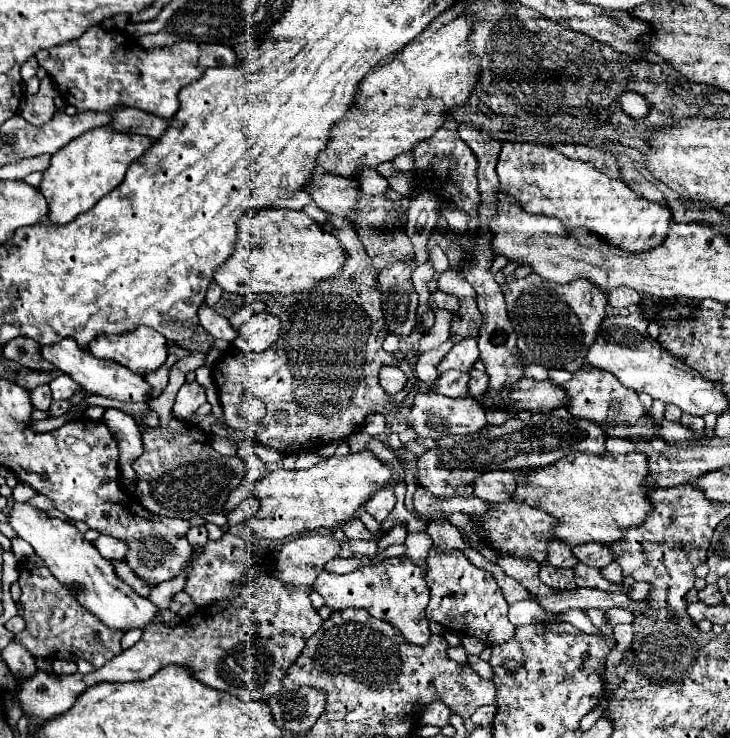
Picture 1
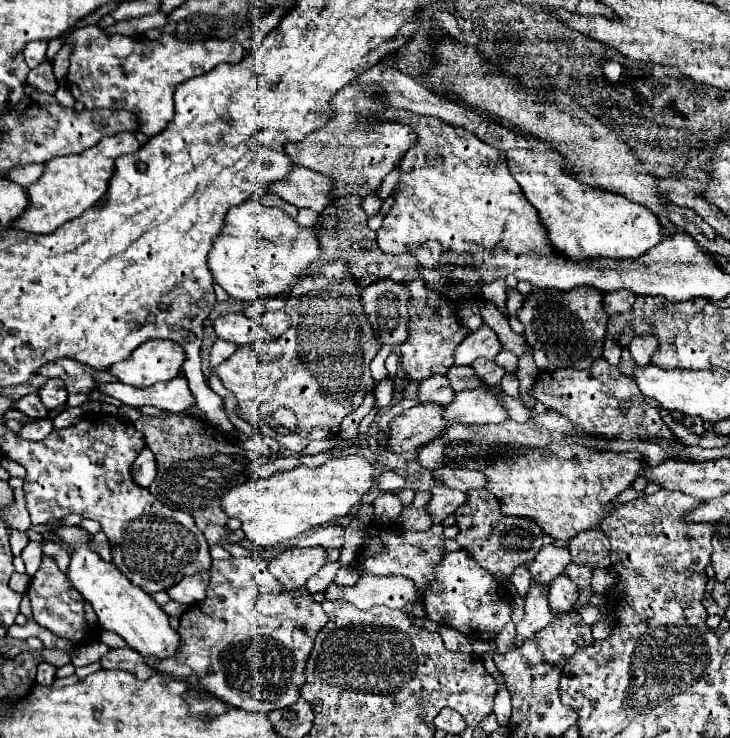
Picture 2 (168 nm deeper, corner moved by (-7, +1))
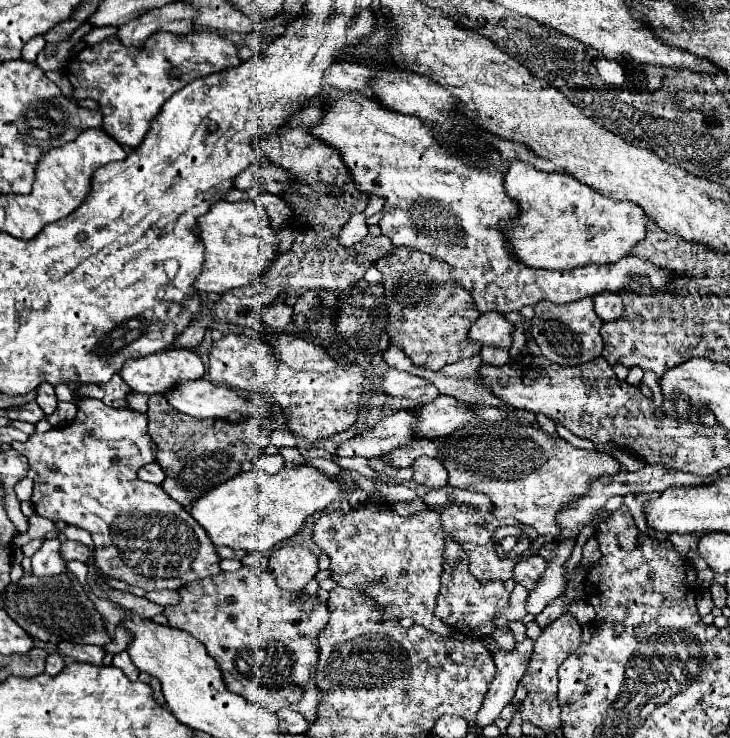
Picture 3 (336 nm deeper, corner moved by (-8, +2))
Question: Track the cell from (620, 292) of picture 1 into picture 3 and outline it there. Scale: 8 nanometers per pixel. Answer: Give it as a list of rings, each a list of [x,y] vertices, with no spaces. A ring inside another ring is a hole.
[[[599,293],[599,297],[593,297],[595,301],[595,313],[603,321],[615,321],[623,313],[623,299],[619,293]]]

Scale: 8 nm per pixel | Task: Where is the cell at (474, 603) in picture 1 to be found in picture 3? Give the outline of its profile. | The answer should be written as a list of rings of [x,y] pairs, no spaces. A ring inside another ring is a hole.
[[[447,541],[445,557],[443,557],[443,575],[441,575],[441,591],[437,595],[437,607],[435,617],[443,619],[445,625],[449,625],[453,631],[463,633],[465,637],[479,639],[489,637],[495,629],[495,615],[509,607],[509,593],[503,587],[501,581],[493,581],[491,587],[487,587],[487,581],[479,581],[469,573],[469,557],[467,553],[455,545],[453,541]]]

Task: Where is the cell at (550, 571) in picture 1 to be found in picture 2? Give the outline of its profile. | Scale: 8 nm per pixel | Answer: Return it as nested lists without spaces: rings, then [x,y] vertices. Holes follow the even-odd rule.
[[[560,574],[554,582],[550,582],[548,604],[550,604],[550,610],[554,614],[570,612],[576,602],[578,602],[578,588],[568,576]]]

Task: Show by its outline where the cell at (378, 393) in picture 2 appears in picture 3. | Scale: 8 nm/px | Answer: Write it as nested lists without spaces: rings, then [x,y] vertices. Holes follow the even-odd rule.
[[[393,249],[389,257],[375,263],[383,273],[385,303],[389,307],[387,333],[415,365],[423,369],[443,369],[447,363],[455,363],[473,355],[479,355],[479,343],[467,339],[471,319],[479,317],[473,297],[457,283],[449,279],[449,267],[441,261],[433,261],[427,253],[411,249]]]

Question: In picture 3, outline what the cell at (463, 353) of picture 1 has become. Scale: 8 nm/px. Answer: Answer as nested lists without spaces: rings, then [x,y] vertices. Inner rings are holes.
[[[497,311],[483,313],[469,329],[469,339],[483,345],[483,347],[499,347],[509,349],[511,347],[511,333],[513,325],[505,321],[505,317]]]

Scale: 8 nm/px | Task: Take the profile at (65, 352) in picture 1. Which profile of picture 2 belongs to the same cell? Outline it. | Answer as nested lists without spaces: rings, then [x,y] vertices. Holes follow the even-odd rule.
[[[178,376],[170,382],[160,382],[146,390],[138,390],[136,386],[126,386],[122,382],[114,384],[100,384],[100,392],[118,398],[122,404],[140,408],[140,406],[154,406],[168,412],[188,412],[194,406],[194,396],[188,388],[186,376]]]

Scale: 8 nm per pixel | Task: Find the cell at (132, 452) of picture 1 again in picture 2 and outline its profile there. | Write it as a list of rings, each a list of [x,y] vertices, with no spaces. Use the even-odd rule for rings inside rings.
[[[144,448],[142,454],[138,454],[138,458],[132,466],[132,478],[134,478],[134,482],[138,482],[138,486],[146,486],[146,488],[156,478],[156,460],[148,448]]]

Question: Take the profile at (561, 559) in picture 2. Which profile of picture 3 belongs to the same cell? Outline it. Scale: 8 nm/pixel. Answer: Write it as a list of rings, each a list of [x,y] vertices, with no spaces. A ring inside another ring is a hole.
[[[533,555],[515,565],[513,579],[519,581],[527,591],[531,591],[531,589],[535,589],[535,581],[539,581],[539,577],[543,577],[543,569],[547,569],[547,559]]]

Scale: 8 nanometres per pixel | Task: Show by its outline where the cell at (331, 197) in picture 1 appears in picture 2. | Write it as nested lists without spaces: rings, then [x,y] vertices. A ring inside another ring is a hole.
[[[294,166],[286,178],[276,180],[268,186],[268,192],[278,194],[282,200],[296,208],[310,208],[314,212],[322,212],[330,200],[330,182],[316,174],[314,170],[306,170],[302,166]]]

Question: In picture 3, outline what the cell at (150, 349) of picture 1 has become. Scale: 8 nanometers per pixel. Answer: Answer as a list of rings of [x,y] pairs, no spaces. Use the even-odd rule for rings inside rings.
[[[165,349],[141,359],[131,359],[125,361],[123,369],[119,371],[119,375],[123,377],[123,381],[137,393],[165,393],[167,389],[171,389],[173,383],[177,381],[185,381],[185,379],[201,379],[205,373],[203,361],[191,351],[191,349]]]

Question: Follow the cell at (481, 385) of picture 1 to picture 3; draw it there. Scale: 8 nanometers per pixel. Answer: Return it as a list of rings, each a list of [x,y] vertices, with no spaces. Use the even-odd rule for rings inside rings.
[[[483,347],[479,355],[481,355],[481,359],[483,359],[487,365],[495,365],[495,367],[499,367],[499,365],[503,365],[503,363],[507,363],[507,361],[509,361],[509,353],[507,353],[505,349]]]

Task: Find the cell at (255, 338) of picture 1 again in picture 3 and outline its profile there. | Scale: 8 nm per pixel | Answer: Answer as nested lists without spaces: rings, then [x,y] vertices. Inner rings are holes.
[[[273,303],[273,305],[265,307],[261,319],[263,319],[263,323],[267,327],[283,331],[291,323],[291,319],[293,319],[293,307],[287,305],[287,303]]]

